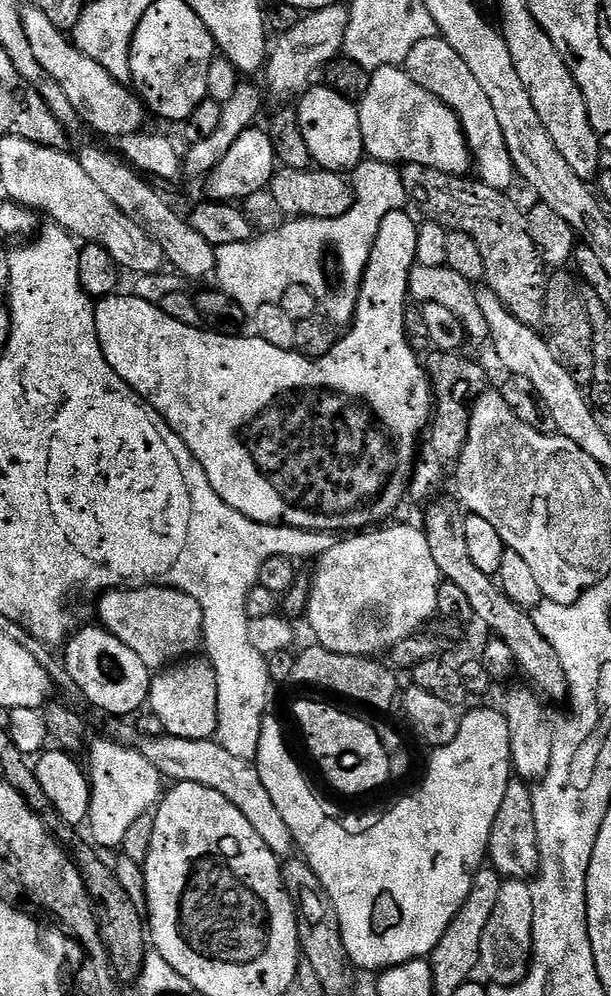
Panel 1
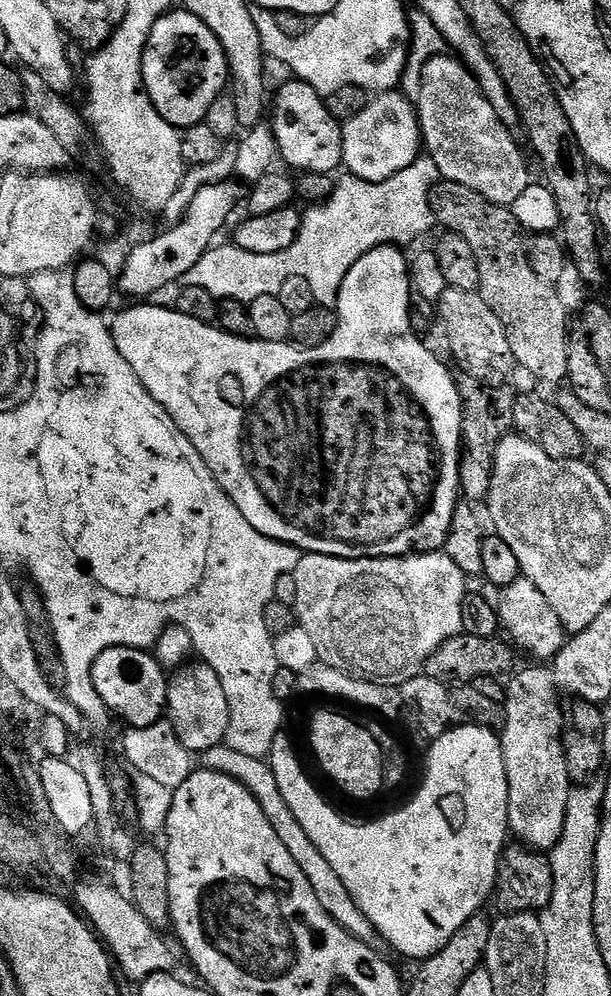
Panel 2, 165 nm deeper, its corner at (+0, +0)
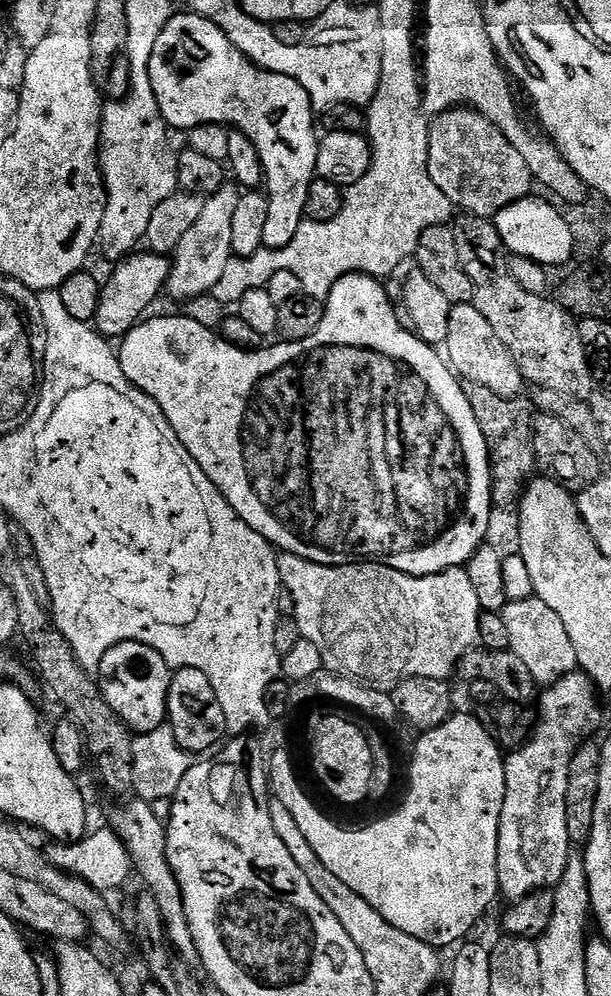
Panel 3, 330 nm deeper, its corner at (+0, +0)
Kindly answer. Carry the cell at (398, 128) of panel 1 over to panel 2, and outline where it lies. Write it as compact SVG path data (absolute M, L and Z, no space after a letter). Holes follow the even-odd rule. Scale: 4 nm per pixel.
M400 90L381 92L369 99L368 105L354 118L343 121L342 124L342 164L348 167L349 177L366 184L386 182L394 174L406 170L417 157L422 154L422 137L420 135L420 120L416 116L416 110L411 99L408 100L400 93Z

